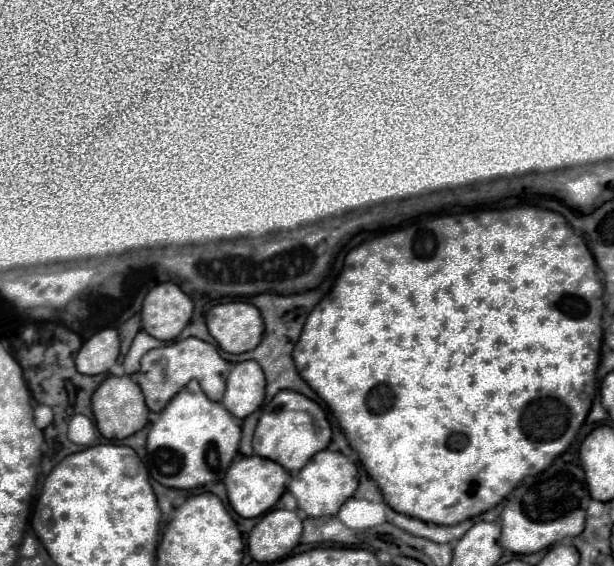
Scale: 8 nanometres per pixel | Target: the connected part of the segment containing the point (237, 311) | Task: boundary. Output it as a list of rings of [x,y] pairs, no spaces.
[[[233,301],[215,305],[207,313],[211,337],[227,353],[245,353],[259,345],[263,337],[263,317],[251,303]]]

